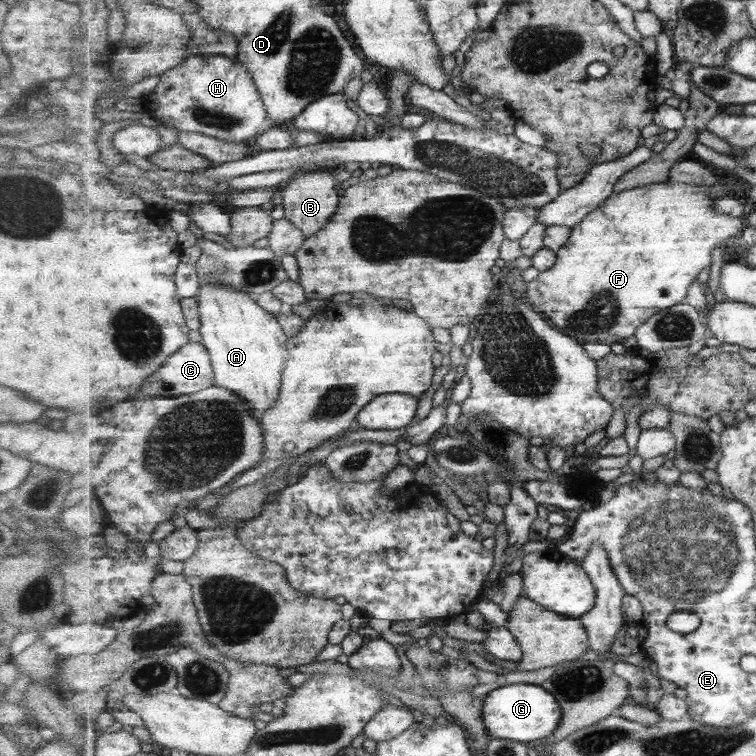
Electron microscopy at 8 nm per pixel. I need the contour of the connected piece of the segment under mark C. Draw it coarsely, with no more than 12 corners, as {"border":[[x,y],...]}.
{"border":[[190,342],[143,394],[177,398],[216,384],[212,356]]}

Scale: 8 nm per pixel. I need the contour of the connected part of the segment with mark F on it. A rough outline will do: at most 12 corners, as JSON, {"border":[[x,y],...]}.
{"border":[[707,185],[614,193],[526,299],[583,344],[686,302],[744,218]]}

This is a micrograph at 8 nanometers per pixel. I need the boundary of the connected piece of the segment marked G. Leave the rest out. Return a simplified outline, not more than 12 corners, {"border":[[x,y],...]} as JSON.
{"border":[[504,684],[484,700],[493,738],[534,745],[563,710],[551,691]]}

